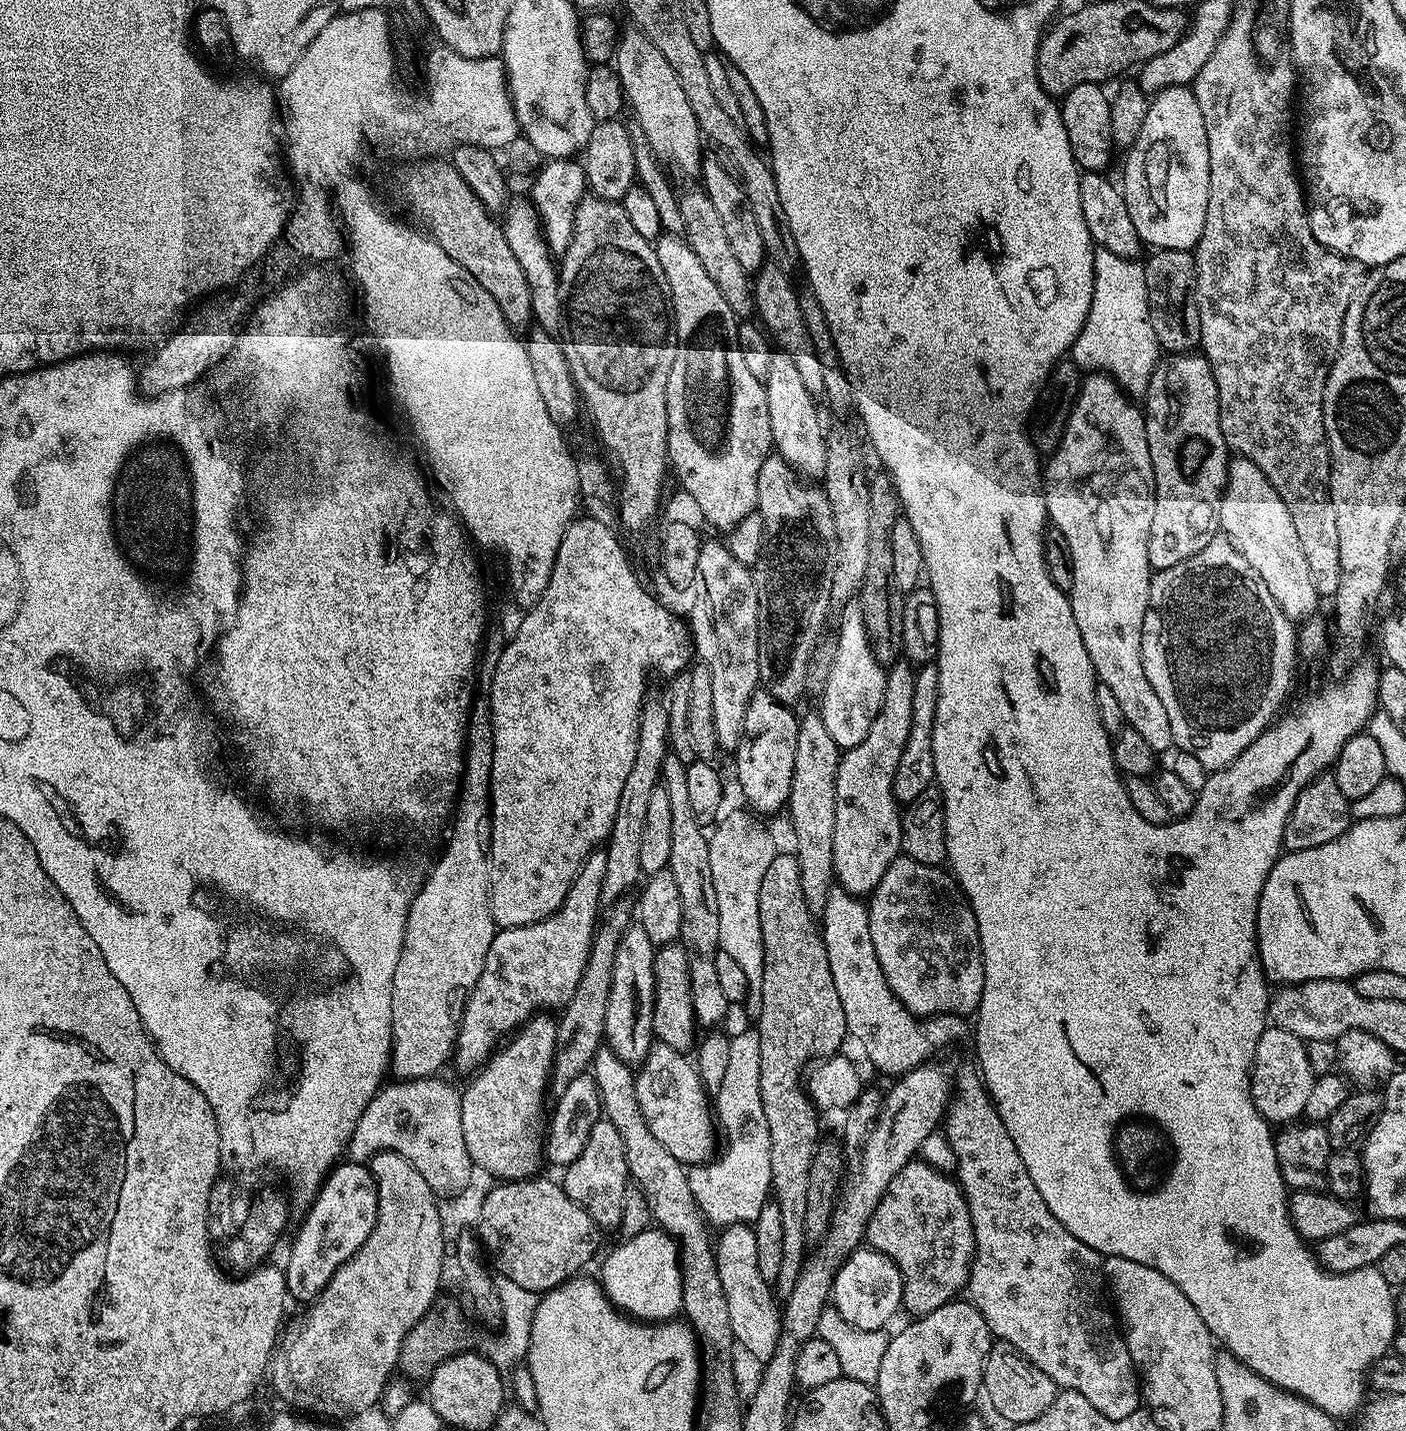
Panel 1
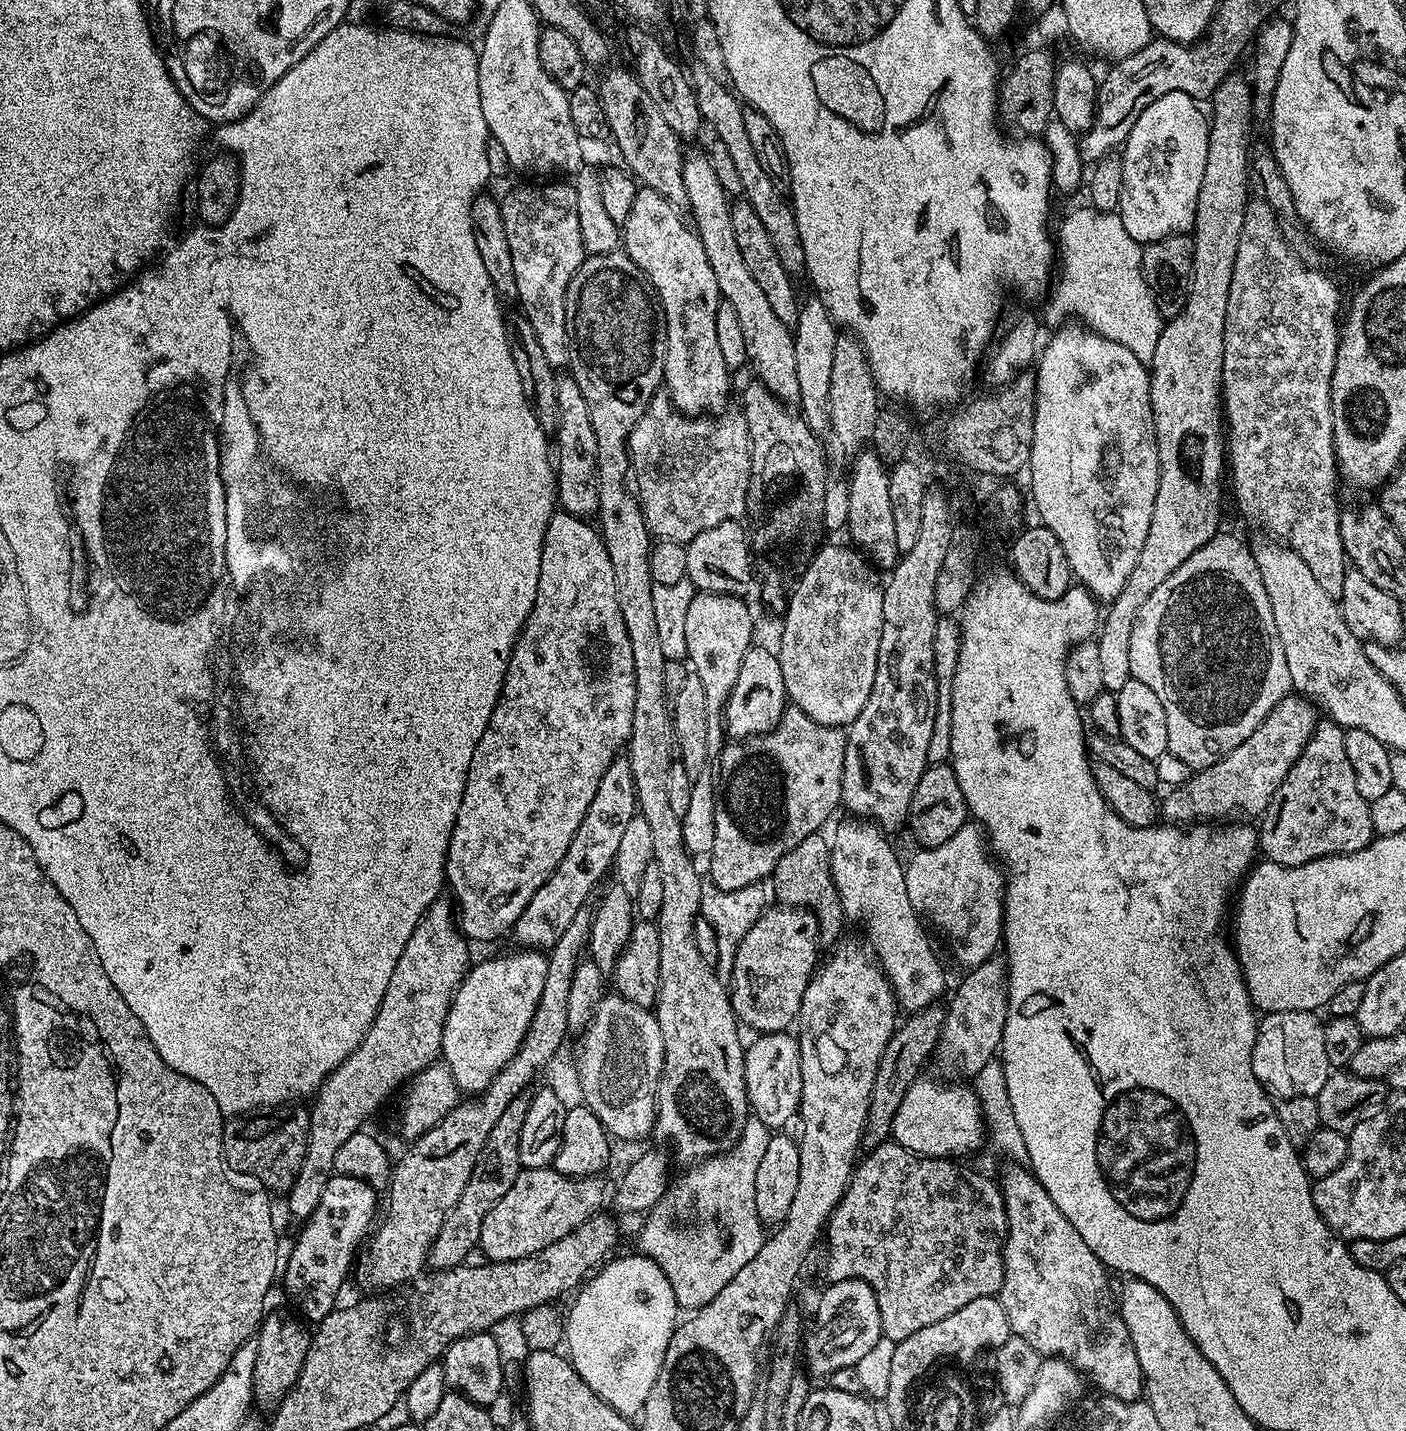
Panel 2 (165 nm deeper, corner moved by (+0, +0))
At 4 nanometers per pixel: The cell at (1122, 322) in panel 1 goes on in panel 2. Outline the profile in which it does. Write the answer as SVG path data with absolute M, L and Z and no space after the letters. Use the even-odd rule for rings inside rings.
M1091 206L1074 209L1062 222L1060 236L1058 232L1058 258L1062 260L1060 281L1055 281L1051 296L1046 306L1047 312L1061 320L1074 314L1086 328L1102 337L1110 338L1119 345L1132 350L1134 356L1145 364L1151 363L1158 338L1164 325L1164 317L1154 303L1153 295L1146 284L1141 269L1143 245L1131 238L1119 216L1119 213L1102 212Z

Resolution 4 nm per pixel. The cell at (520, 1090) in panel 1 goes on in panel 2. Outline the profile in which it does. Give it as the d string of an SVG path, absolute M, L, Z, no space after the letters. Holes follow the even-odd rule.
M533 949L515 951L488 958L477 965L475 963L464 976L447 1012L440 1047L441 1059L448 1066L459 1091L465 1095L477 1096L484 1092L493 1078L505 1068L506 1062L517 1053L525 1038L526 1030L533 1021L538 1000L542 996L548 965L547 957Z

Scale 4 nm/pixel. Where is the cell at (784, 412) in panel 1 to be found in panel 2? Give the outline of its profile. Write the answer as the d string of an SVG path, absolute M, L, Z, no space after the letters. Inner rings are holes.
M688 152L682 166L682 182L686 182L688 208L694 223L694 231L700 236L702 250L706 250L706 258L710 262L710 270L714 270L714 278L718 278L718 290L723 303L734 306L742 325L742 334L746 338L748 364L756 367L755 379L770 390L783 404L796 406L800 403L798 388L798 362L794 362L794 332L789 325L783 324L775 316L764 291L758 287L742 253L738 251L738 242L734 238L734 225L730 223L732 204L724 193L724 184L716 173L714 165L708 161L704 152Z

